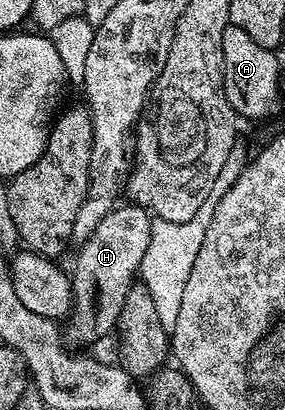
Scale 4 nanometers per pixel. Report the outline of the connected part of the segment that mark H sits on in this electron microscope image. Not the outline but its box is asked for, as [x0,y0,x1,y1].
[64,202,152,346]

